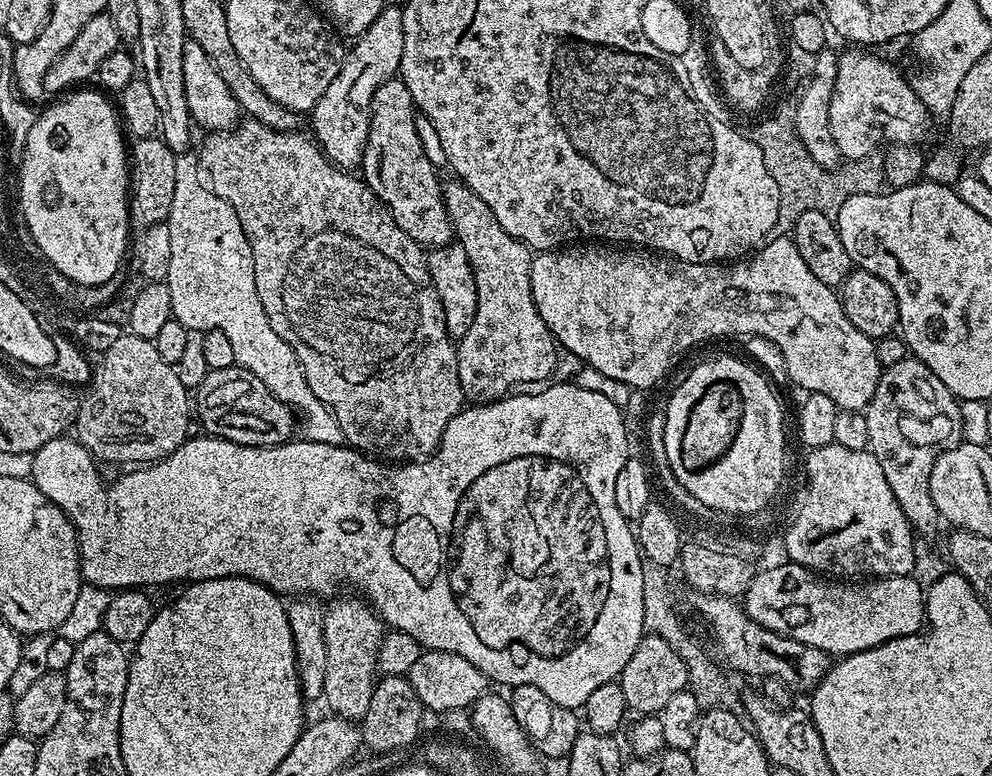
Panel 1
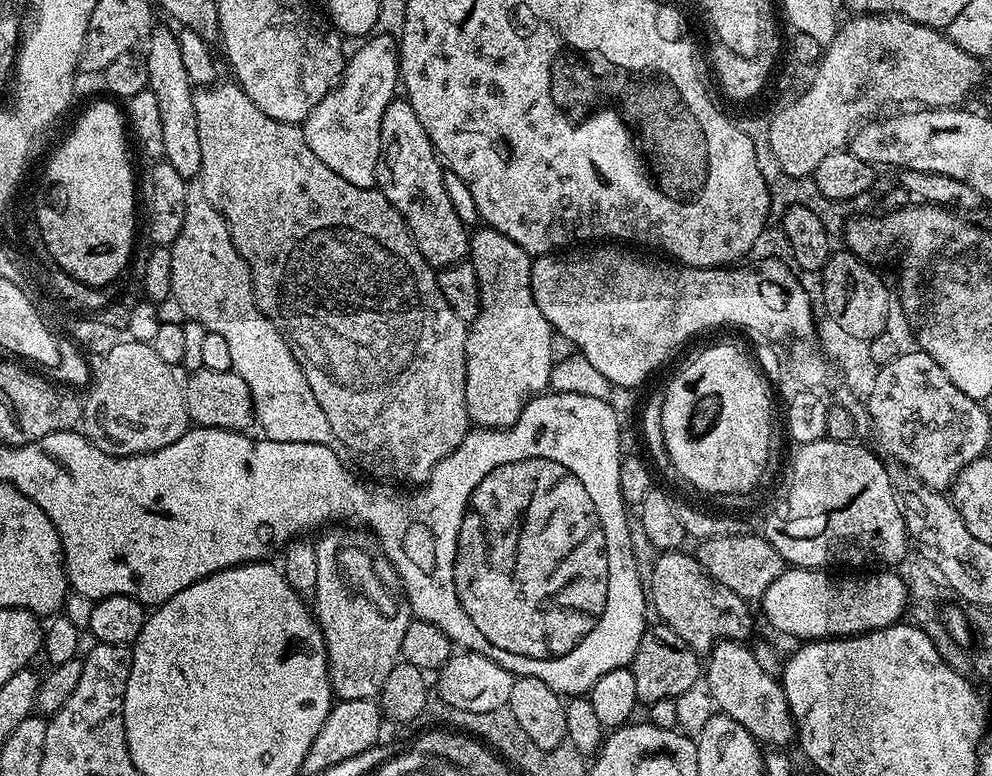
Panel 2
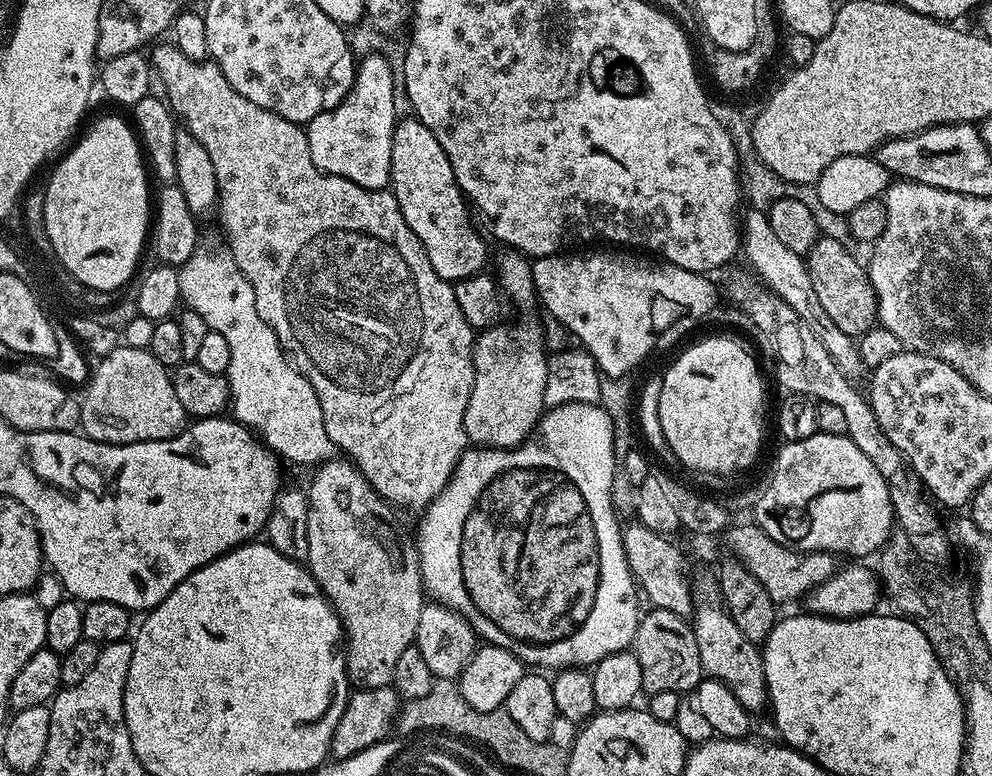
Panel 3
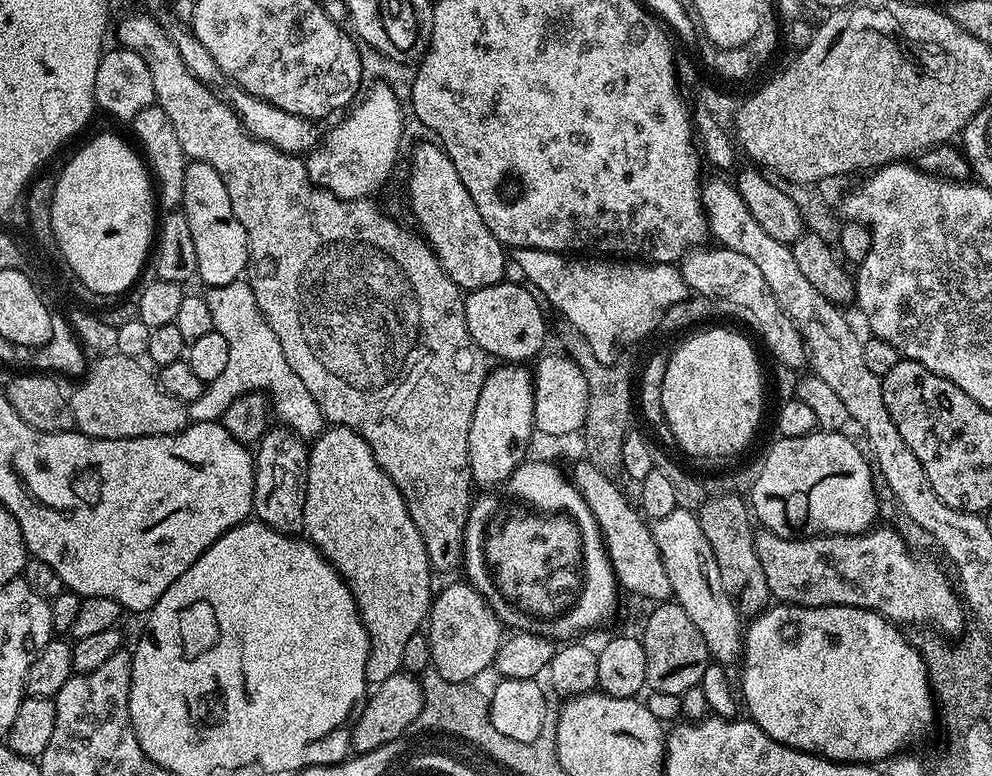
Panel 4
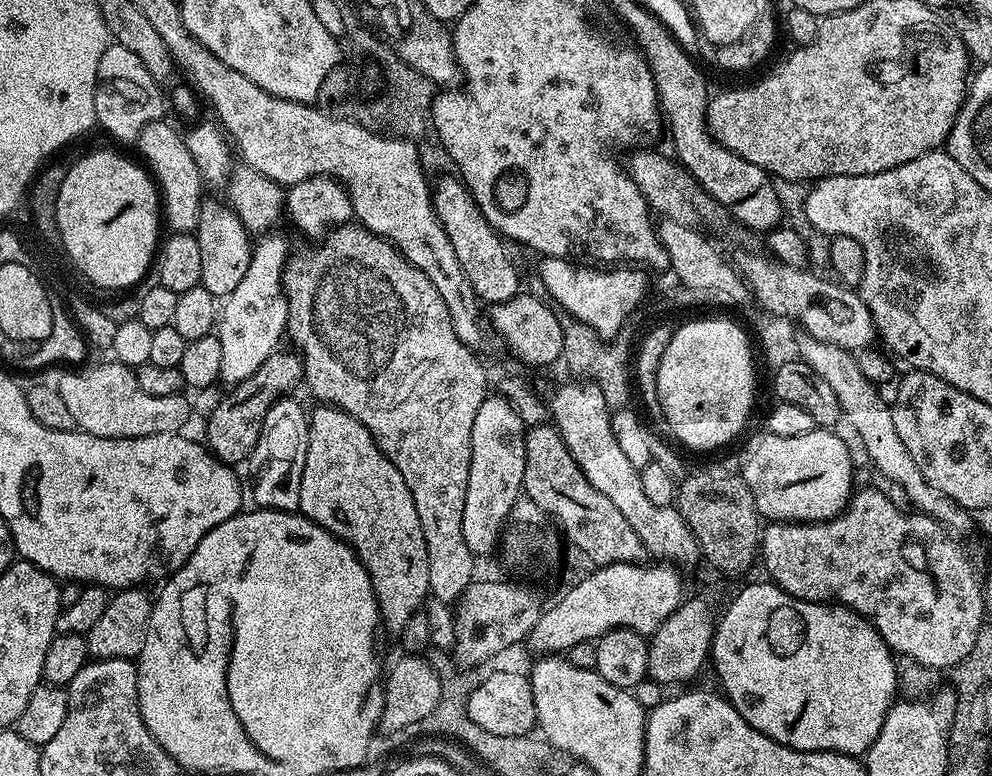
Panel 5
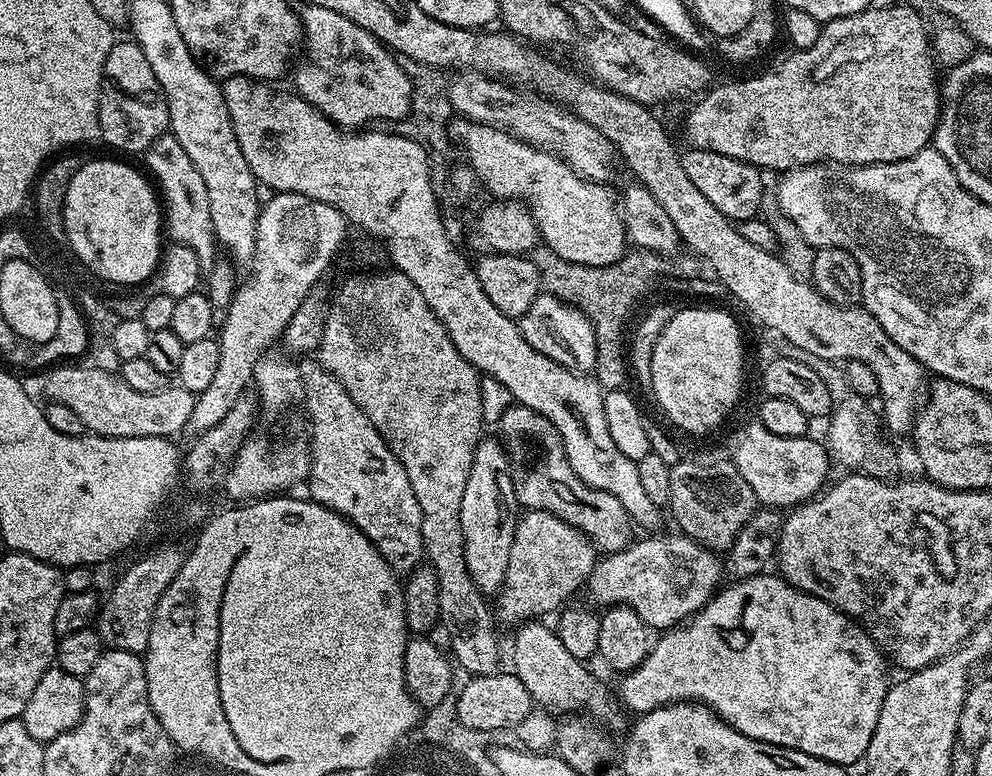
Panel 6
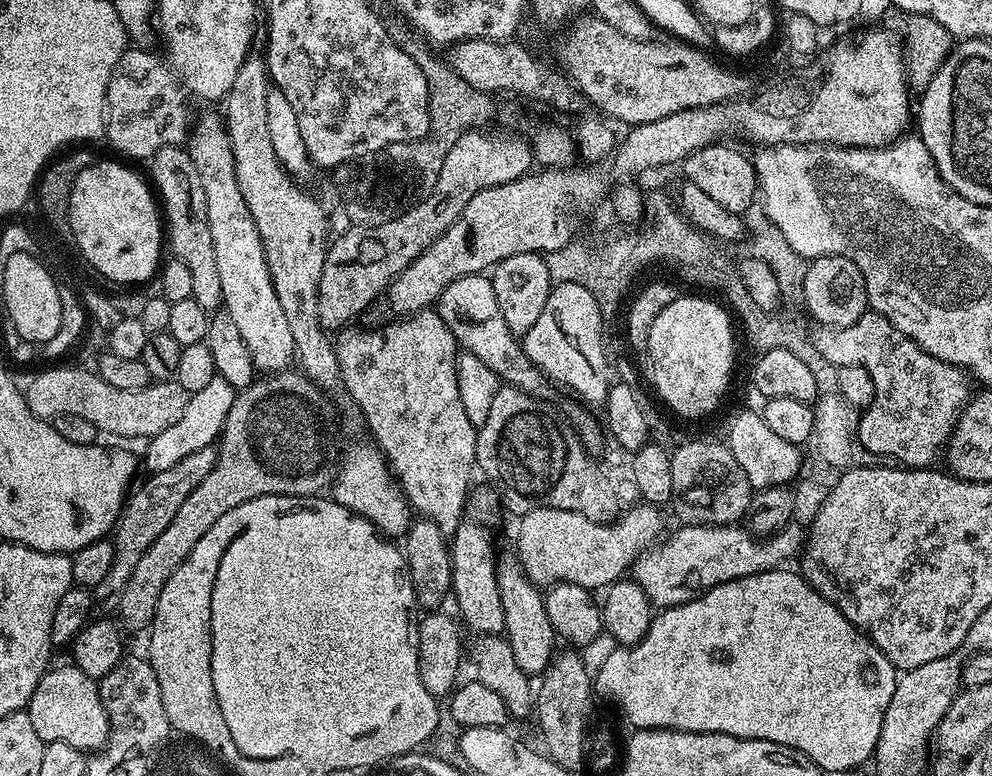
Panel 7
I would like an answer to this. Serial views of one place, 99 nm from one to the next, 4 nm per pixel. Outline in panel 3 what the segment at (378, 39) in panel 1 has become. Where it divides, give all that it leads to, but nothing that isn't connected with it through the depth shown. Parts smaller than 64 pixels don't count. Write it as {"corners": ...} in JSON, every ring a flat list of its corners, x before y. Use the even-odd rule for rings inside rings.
{"corners":[[365,55,359,61,356,81,344,101,308,121,306,131,314,166,363,188,387,189,392,179,390,146,398,119,398,76,392,73,392,64,386,57,376,55]]}

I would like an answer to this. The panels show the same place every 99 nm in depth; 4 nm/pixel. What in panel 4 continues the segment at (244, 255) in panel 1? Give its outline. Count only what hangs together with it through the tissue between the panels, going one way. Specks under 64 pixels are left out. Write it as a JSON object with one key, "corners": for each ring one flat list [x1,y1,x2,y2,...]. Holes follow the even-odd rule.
{"corners":[[241,278,221,288,208,288,203,293,206,306,210,306,212,327,226,342,230,342,230,362,222,369,222,374,207,385,205,392,186,407,189,421,220,422,226,414,227,407,235,399,248,393,266,394,270,401,271,411,283,427,293,431,301,440,311,442,322,435,326,421,318,402,302,386,302,378,290,370,290,362,286,362,286,354,282,354,282,346,278,346,278,338,274,338,274,330,260,315,258,302,254,298,254,290,247,279]]}

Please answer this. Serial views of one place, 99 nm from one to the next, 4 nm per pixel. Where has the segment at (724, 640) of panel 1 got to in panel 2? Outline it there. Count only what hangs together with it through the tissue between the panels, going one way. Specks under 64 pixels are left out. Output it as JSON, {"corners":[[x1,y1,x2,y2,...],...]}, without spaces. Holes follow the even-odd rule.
{"corners":[[677,550,675,552,660,552,654,562,654,572,650,586,646,589,650,597,650,608,657,612,659,623,674,630,674,634,681,639,686,647,697,654,708,654,714,643,719,640,747,641,747,636,752,632,752,612,749,601,743,600,734,590,727,586,722,586,714,578,702,570,702,566,697,562,695,555,687,551]]}

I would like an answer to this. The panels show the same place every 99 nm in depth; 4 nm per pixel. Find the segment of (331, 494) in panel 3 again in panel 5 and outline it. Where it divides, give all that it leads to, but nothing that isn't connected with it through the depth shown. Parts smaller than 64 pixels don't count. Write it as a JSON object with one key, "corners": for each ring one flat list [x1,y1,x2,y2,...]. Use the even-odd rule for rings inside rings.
{"corners":[[320,404,310,412,299,513,339,540,346,541,356,551,356,557,372,579,376,601,380,603,380,618,387,631,389,628,392,634,399,634,407,619,425,607,424,599,430,596,430,566,422,522,414,506,414,494,410,494,410,486,406,486,402,474,398,474,398,466,382,454,370,430,366,430,358,418,335,408,333,404]]}

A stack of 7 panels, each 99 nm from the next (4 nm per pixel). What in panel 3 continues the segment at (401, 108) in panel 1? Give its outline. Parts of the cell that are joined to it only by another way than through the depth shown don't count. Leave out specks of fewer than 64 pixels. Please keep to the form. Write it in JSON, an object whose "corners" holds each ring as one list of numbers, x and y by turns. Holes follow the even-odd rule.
{"corners":[[397,119,390,146,390,174,390,191,396,195,406,226,422,242,434,274,449,282,481,275,488,260,488,248,479,230,472,225,473,213,454,178,446,150,438,146,438,138,426,130,421,120]]}

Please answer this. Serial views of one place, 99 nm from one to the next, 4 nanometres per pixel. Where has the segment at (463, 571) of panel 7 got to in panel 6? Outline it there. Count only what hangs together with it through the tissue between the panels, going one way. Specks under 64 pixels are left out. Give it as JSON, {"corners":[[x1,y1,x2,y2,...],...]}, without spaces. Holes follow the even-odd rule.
{"corners":[[481,439,474,450,474,462,470,466,470,478,466,478,466,494,462,494,460,511,466,570,481,593,499,593,504,584,517,519,518,505,512,472,508,468,508,454,499,439]]}

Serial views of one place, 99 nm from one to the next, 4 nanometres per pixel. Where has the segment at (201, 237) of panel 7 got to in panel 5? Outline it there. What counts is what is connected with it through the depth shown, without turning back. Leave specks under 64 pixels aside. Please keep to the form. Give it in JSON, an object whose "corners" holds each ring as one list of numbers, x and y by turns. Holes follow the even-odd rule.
{"corners":[[167,119,150,122,150,126,146,126,142,134,138,134,134,148,140,151,139,159,146,165,147,171,158,185,163,223,167,227,169,224,172,232,195,233,200,206,206,194,203,192,204,188,206,189,206,181,200,175,198,162,194,162,194,154,190,154,186,146,185,133,179,132,174,125,168,123]]}

